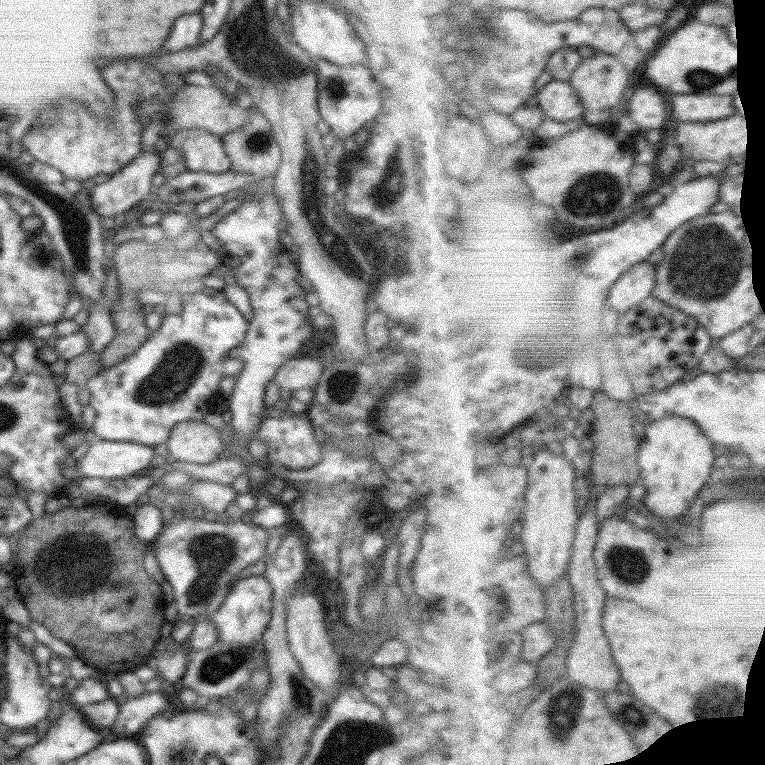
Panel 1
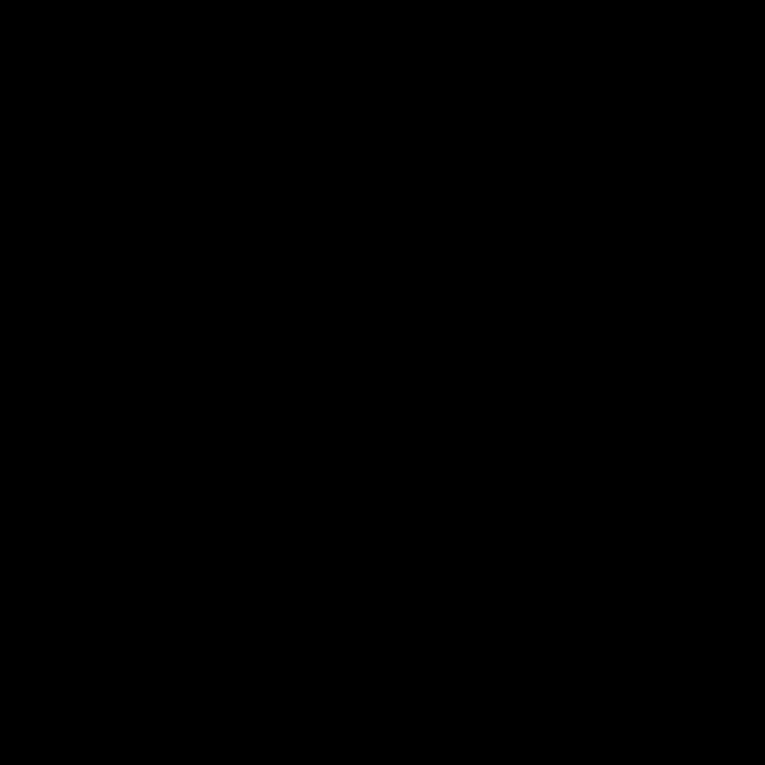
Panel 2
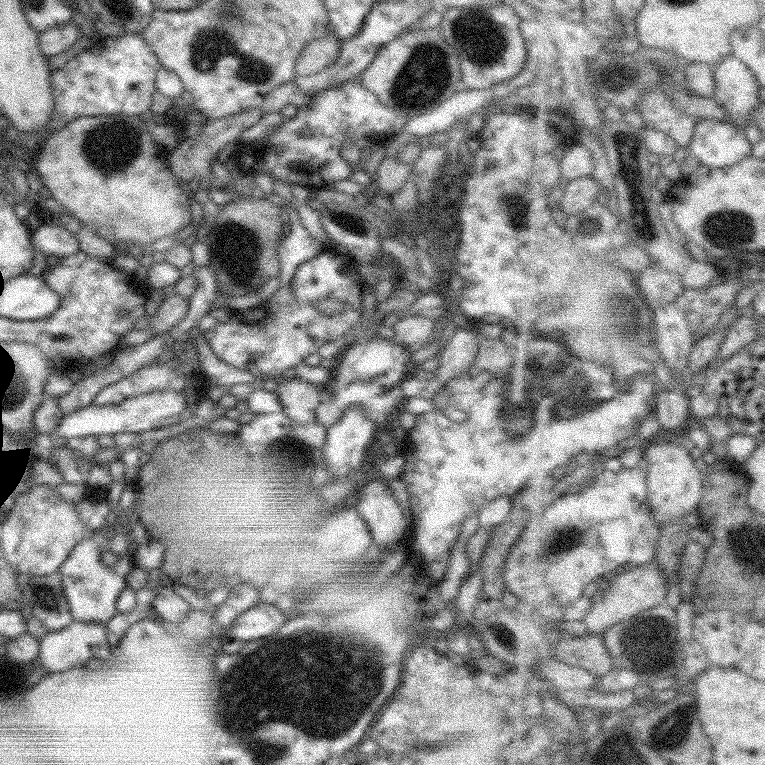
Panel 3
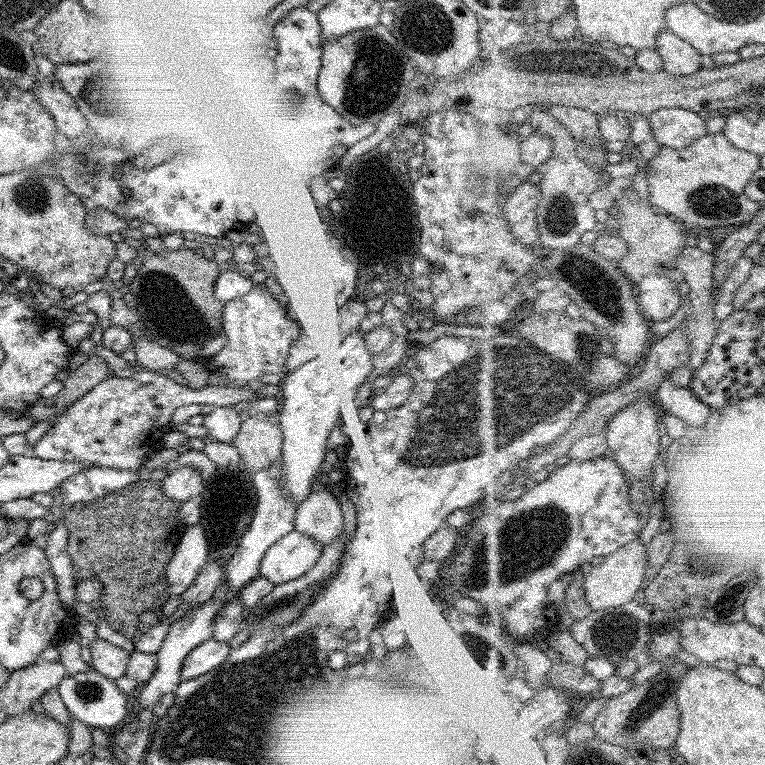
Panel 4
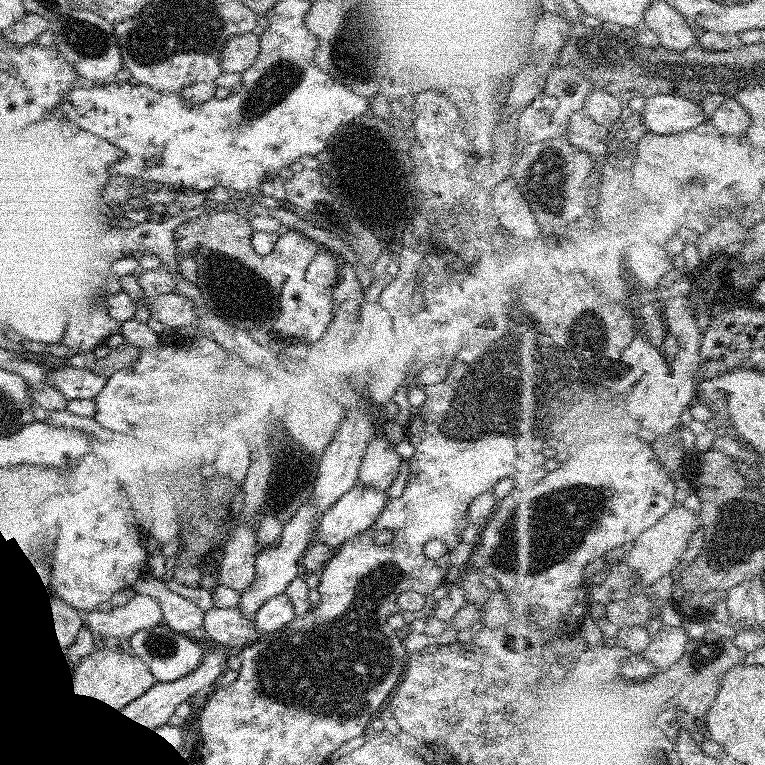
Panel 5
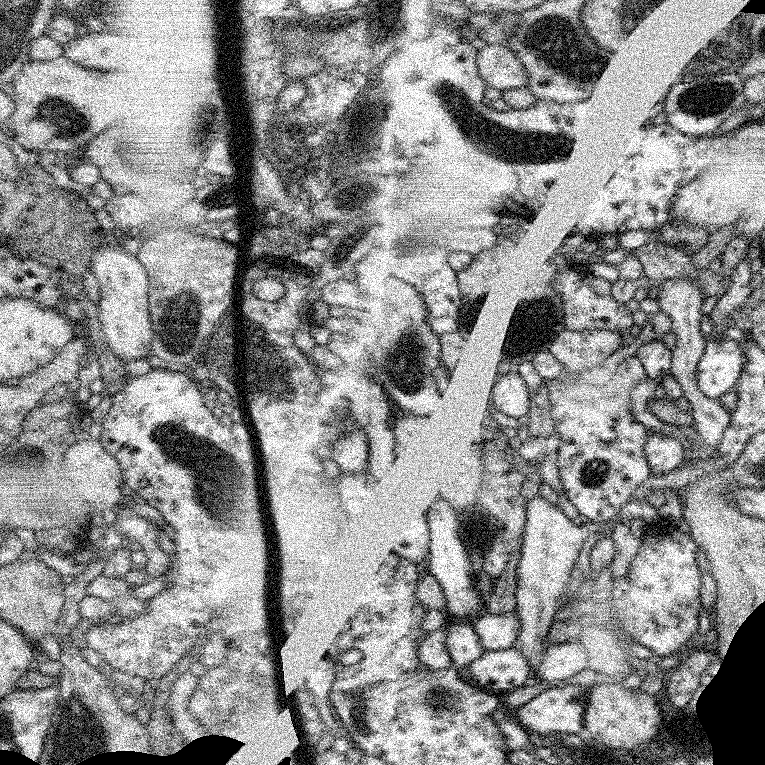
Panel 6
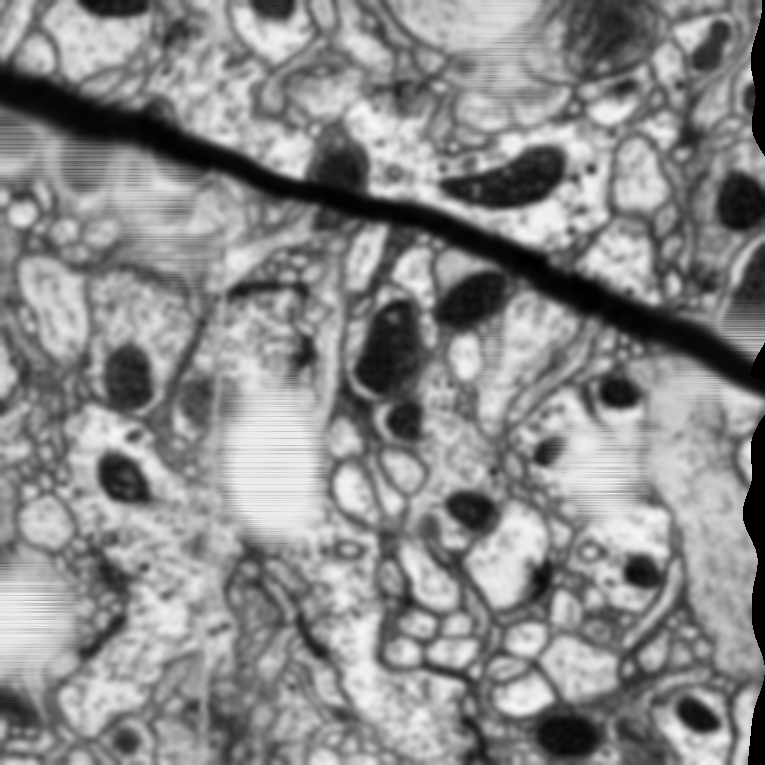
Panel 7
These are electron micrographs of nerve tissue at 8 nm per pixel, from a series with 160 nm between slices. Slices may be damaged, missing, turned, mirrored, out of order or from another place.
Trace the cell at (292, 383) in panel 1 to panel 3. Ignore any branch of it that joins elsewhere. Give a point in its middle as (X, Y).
(412, 332)

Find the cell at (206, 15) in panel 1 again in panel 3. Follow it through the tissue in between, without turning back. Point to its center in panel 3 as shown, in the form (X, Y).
(347, 6)

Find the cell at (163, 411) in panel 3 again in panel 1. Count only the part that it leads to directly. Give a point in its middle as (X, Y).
(104, 460)

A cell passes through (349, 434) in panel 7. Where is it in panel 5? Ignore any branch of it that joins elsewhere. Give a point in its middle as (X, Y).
(380, 465)

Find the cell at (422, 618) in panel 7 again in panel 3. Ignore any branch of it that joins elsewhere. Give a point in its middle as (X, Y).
(262, 620)

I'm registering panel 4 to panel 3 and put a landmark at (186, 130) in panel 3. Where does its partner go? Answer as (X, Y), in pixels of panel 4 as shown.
(101, 178)

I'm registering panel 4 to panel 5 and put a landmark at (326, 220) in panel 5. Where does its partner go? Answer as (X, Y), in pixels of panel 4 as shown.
(340, 242)

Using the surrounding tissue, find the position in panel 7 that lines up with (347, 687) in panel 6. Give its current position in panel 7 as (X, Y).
(337, 678)

